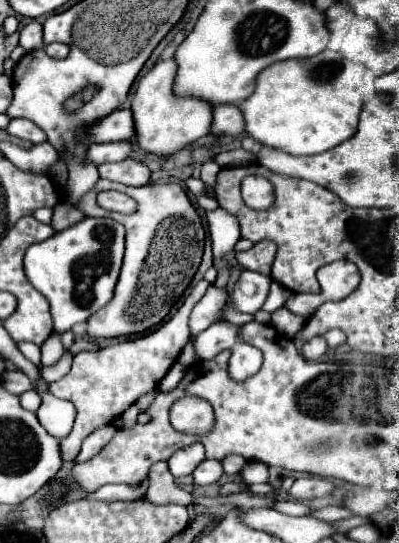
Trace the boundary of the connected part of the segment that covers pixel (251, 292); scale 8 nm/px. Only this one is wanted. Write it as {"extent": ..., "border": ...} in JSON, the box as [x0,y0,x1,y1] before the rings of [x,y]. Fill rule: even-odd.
{"extent":[233,271,271,313],"border":[[[241,271],[239,275],[239,281],[235,283],[235,291],[233,291],[233,303],[239,311],[243,313],[257,313],[267,295],[269,295],[269,285],[271,285],[271,279],[257,273],[257,271]]]}

